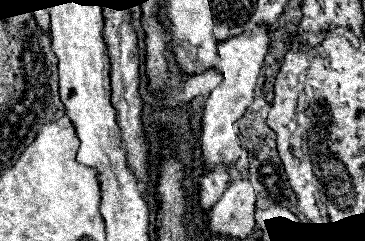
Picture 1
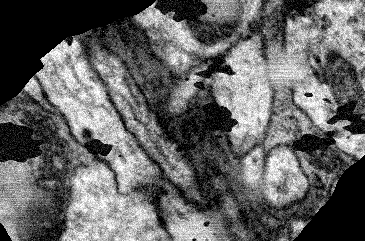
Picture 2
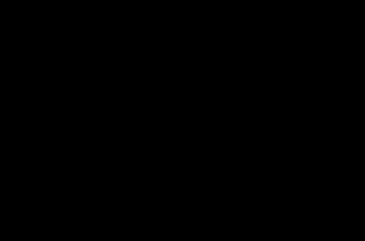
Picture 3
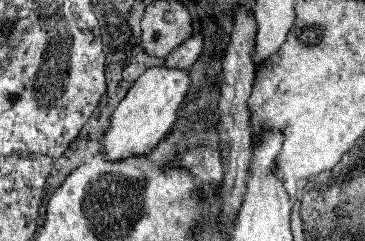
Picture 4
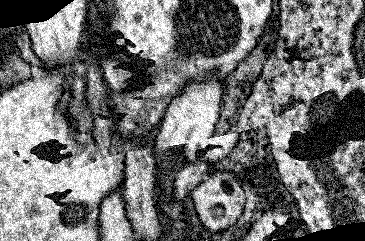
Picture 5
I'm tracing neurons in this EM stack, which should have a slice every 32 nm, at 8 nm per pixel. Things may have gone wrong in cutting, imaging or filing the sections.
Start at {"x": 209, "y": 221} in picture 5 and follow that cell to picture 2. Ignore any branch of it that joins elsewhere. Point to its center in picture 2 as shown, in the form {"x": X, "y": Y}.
{"x": 285, "y": 181}

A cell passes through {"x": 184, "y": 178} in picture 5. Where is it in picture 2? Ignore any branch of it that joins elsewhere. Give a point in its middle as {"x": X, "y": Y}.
{"x": 251, "y": 165}

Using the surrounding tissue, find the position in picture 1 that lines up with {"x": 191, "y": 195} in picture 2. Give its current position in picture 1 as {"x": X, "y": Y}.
{"x": 139, "y": 192}

